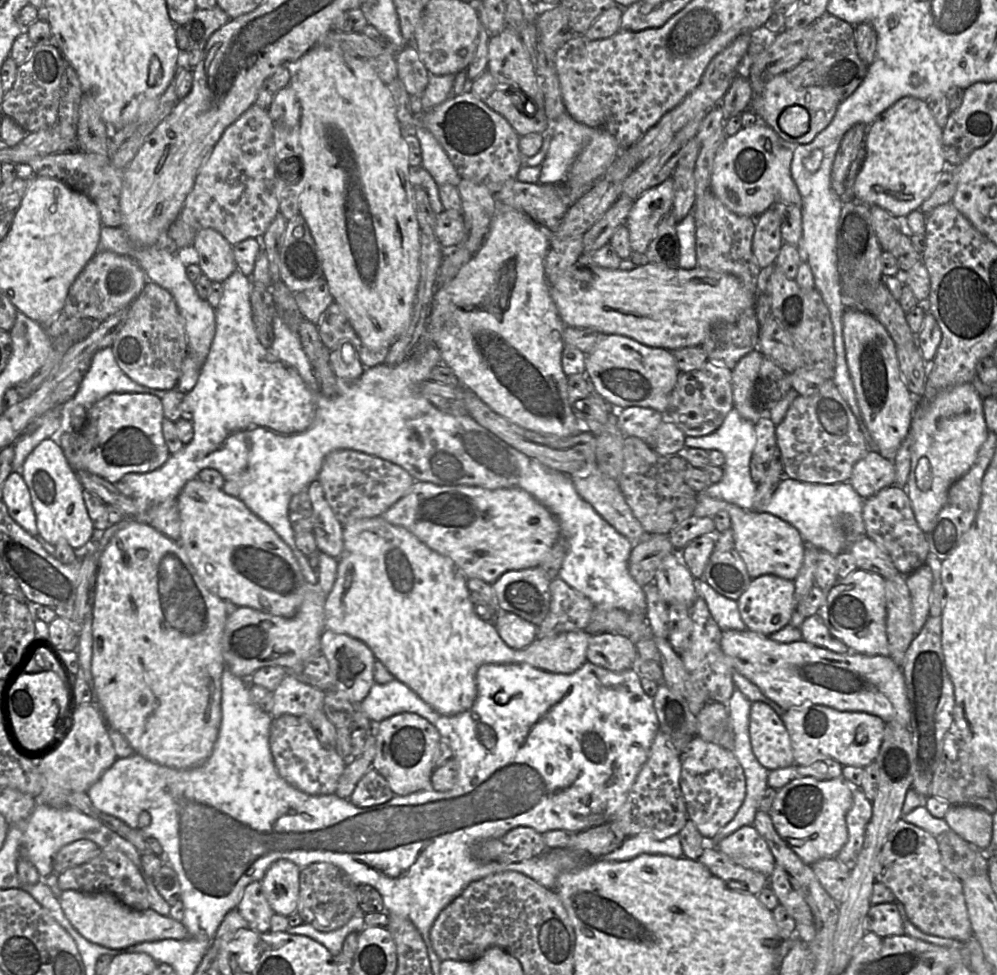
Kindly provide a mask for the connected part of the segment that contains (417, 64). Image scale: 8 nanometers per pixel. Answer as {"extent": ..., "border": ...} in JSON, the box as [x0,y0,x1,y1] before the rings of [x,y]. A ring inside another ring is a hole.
{"extent":[396,44,429,96],"border":[[[406,44],[396,55],[398,78],[410,96],[422,95],[429,82],[429,72],[421,62],[417,49]]]}

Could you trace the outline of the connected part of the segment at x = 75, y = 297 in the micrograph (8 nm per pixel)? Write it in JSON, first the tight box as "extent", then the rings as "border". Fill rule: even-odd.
{"extent":[63,251,147,321],"border":[[[101,251],[86,264],[71,285],[63,312],[71,317],[105,321],[140,295],[147,283],[144,270],[129,256]]]}

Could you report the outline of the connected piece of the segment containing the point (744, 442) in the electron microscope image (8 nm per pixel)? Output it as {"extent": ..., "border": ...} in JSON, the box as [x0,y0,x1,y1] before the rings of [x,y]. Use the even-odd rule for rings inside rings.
{"extent":[684,407,758,510],"border":[[[733,407],[717,430],[704,436],[686,436],[684,443],[685,446],[691,448],[701,448],[706,451],[718,450],[724,455],[722,479],[717,483],[712,483],[704,491],[707,496],[735,504],[746,510],[753,509],[753,500],[758,486],[750,475],[750,460],[756,443],[755,424],[742,418]]]}

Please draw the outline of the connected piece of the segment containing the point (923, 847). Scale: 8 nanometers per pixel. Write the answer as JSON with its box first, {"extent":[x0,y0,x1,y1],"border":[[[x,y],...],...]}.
{"extent":[874,818,972,944],"border":[[[900,818],[883,843],[876,859],[874,874],[876,882],[884,884],[893,892],[904,905],[909,921],[923,933],[950,938],[962,944],[972,937],[962,882],[943,865],[936,838],[926,830]]]}

